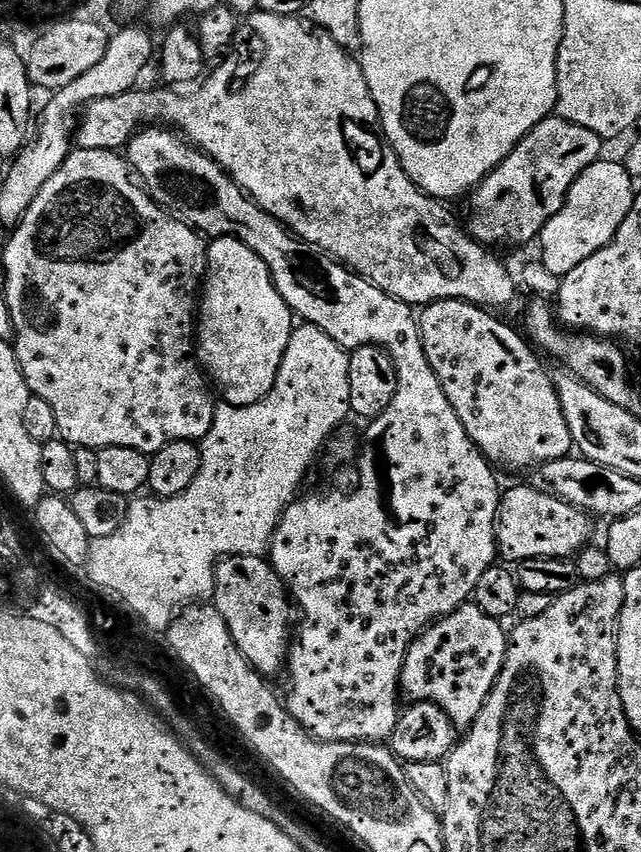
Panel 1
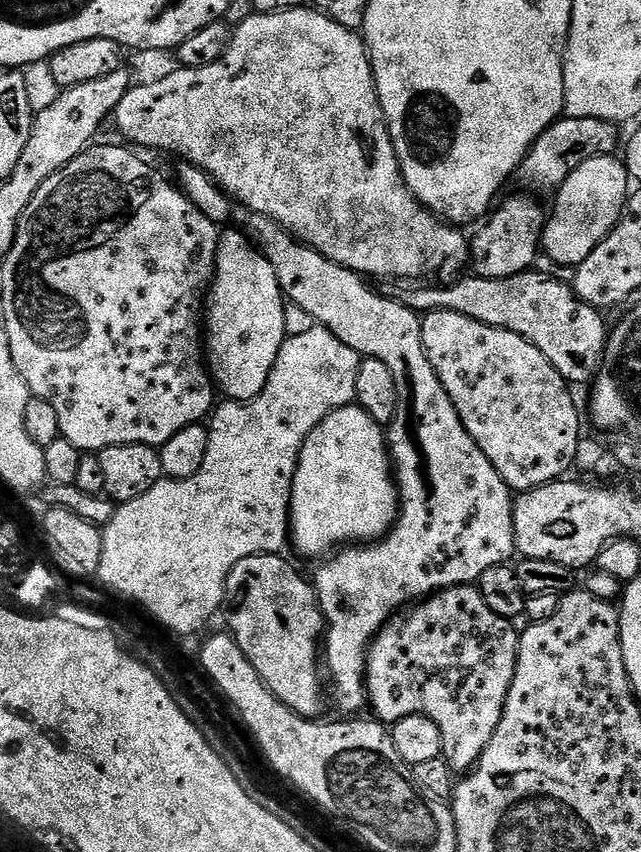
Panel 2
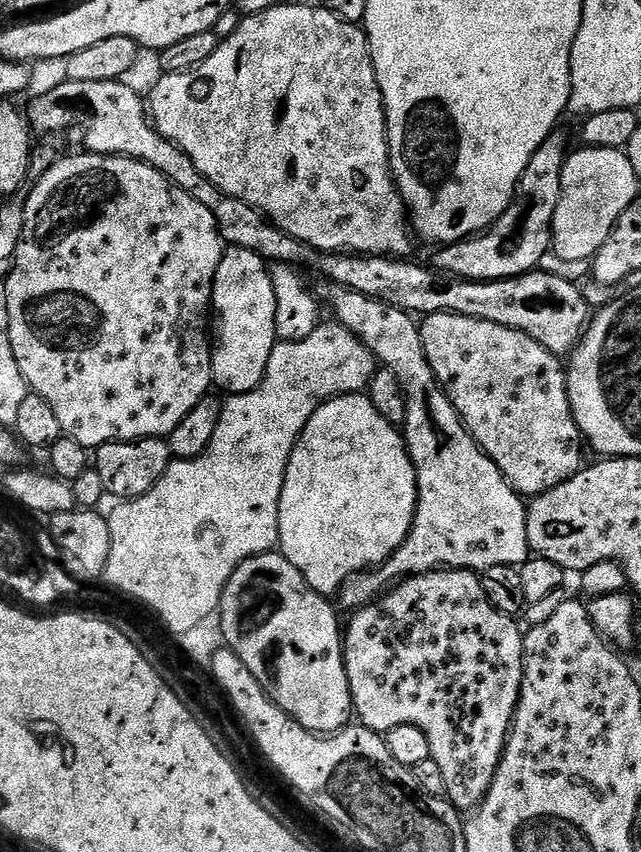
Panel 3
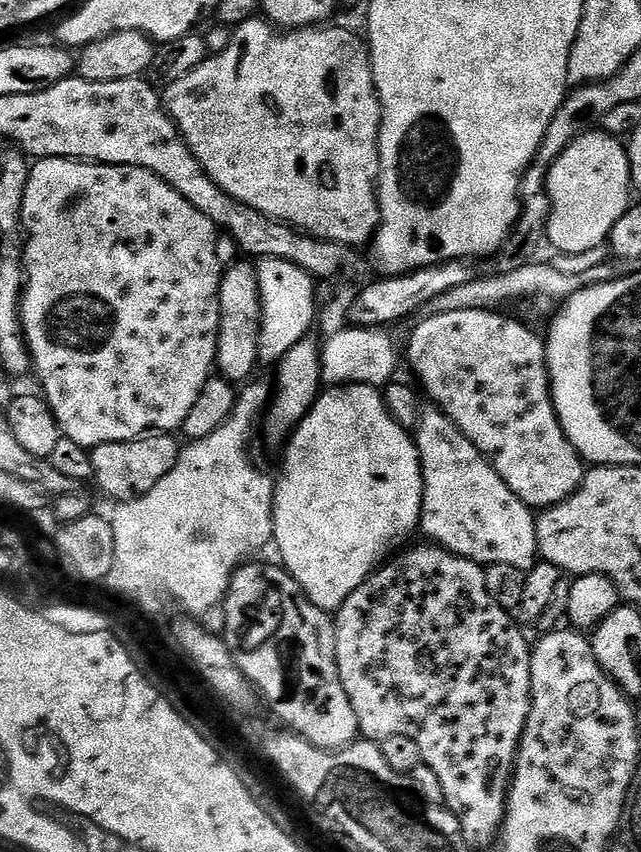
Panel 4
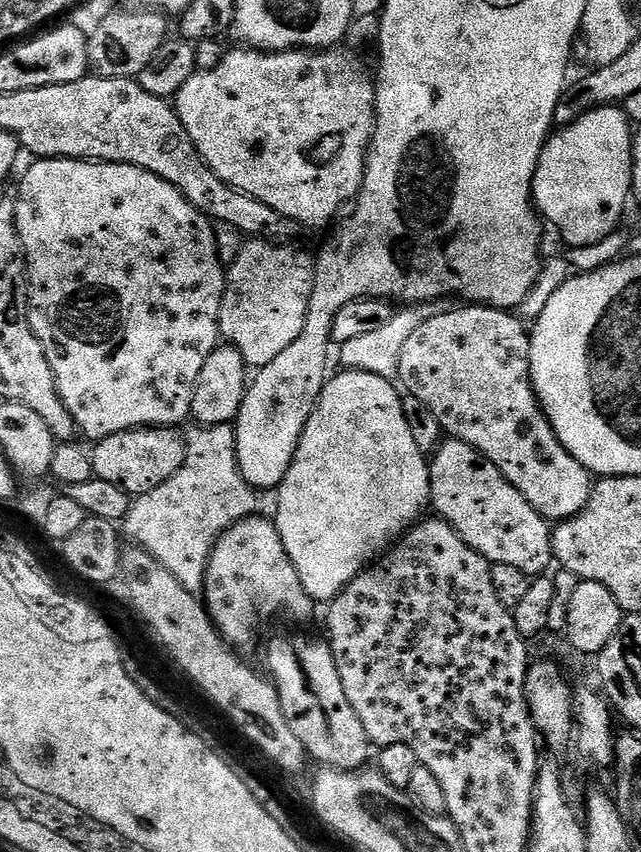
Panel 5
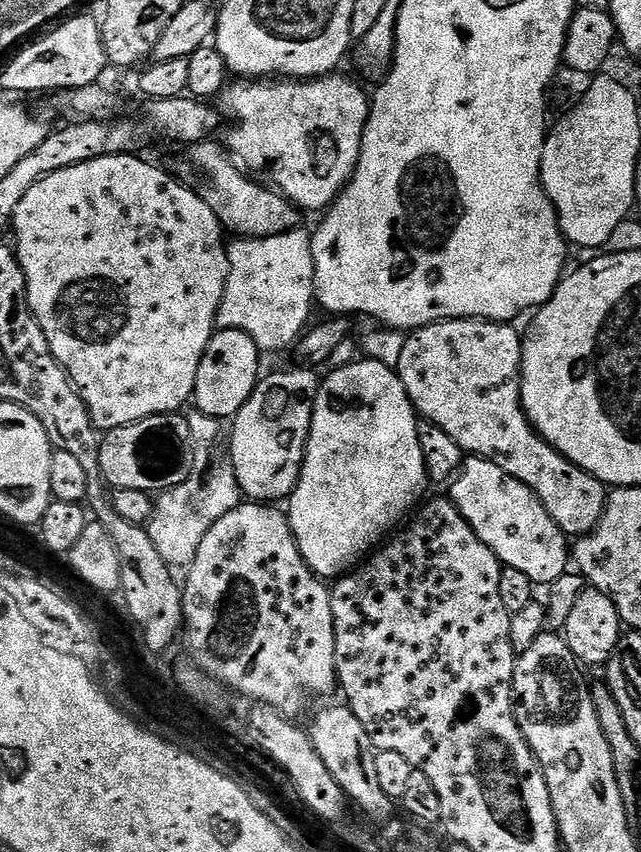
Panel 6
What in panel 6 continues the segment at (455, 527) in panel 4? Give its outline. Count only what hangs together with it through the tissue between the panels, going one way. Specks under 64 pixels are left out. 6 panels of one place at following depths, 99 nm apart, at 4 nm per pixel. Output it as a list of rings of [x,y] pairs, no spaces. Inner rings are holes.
[[[469,455],[451,481],[450,499],[457,510],[470,522],[474,534],[490,546],[501,565],[522,570],[533,585],[550,586],[570,568],[570,540],[564,531],[546,514],[546,506],[518,478],[506,474],[502,466],[480,456]]]

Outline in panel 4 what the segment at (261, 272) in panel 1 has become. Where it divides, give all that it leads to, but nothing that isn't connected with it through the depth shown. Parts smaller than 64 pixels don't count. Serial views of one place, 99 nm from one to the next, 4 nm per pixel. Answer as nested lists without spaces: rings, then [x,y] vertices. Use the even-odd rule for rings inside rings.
[[[251,263],[236,264],[220,278],[220,333],[216,351],[216,368],[225,380],[244,382],[260,359],[260,329],[262,327],[262,305],[260,287],[255,267]]]

